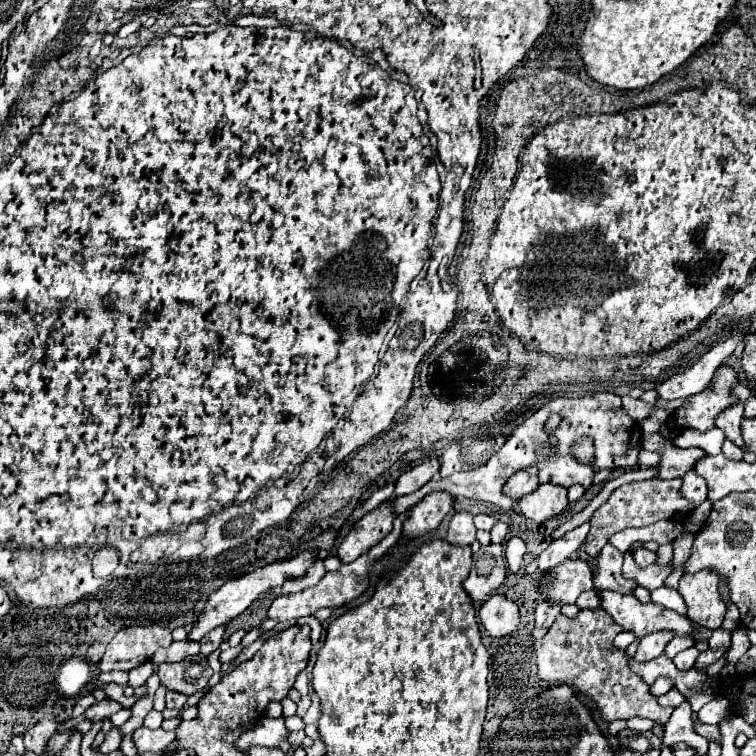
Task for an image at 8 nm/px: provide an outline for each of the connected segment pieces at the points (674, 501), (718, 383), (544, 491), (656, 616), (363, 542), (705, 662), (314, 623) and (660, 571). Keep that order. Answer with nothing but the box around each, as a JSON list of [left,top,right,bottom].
[[585,478,695,558],[673,366,737,430],[519,484,567,522],[599,590,693,636],[337,502,395,564],[695,648,725,672],[297,616,322,644],[623,554,671,592]]

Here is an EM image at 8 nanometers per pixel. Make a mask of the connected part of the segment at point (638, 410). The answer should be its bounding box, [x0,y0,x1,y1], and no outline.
[622,395,653,422]

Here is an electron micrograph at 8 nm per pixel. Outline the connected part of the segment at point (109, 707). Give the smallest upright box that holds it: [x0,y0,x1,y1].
[85,698,121,722]

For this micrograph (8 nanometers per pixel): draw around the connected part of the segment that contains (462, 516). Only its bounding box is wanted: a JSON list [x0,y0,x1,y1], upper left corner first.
[445,512,477,546]

